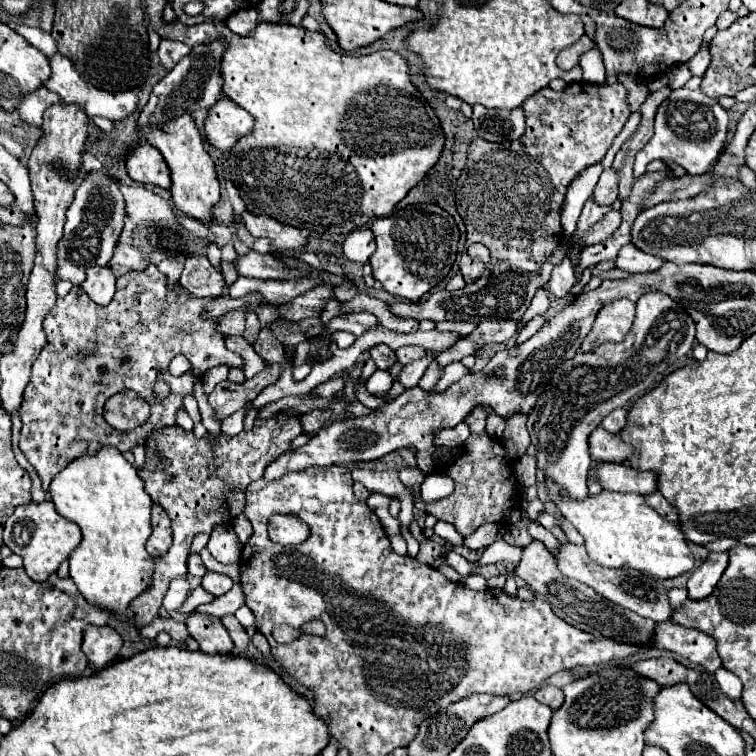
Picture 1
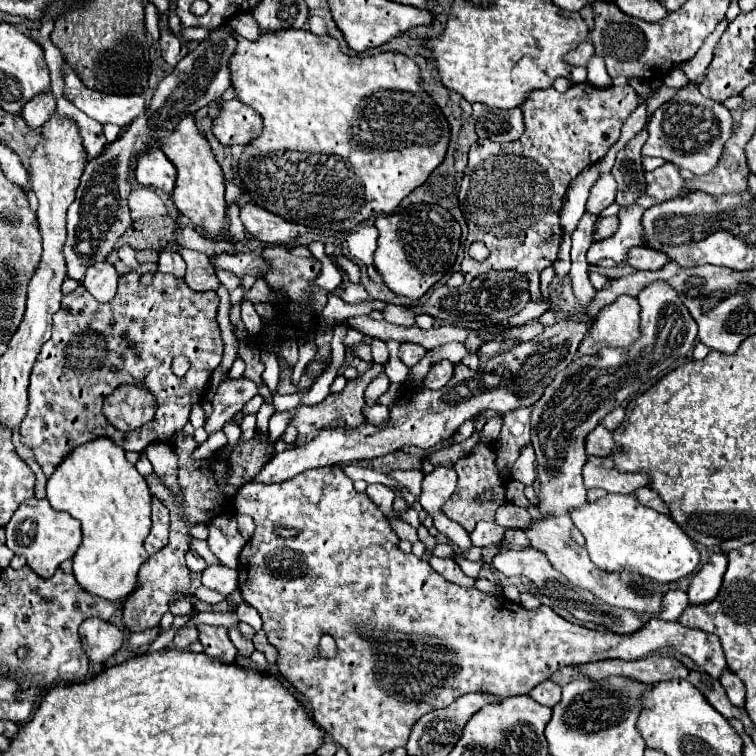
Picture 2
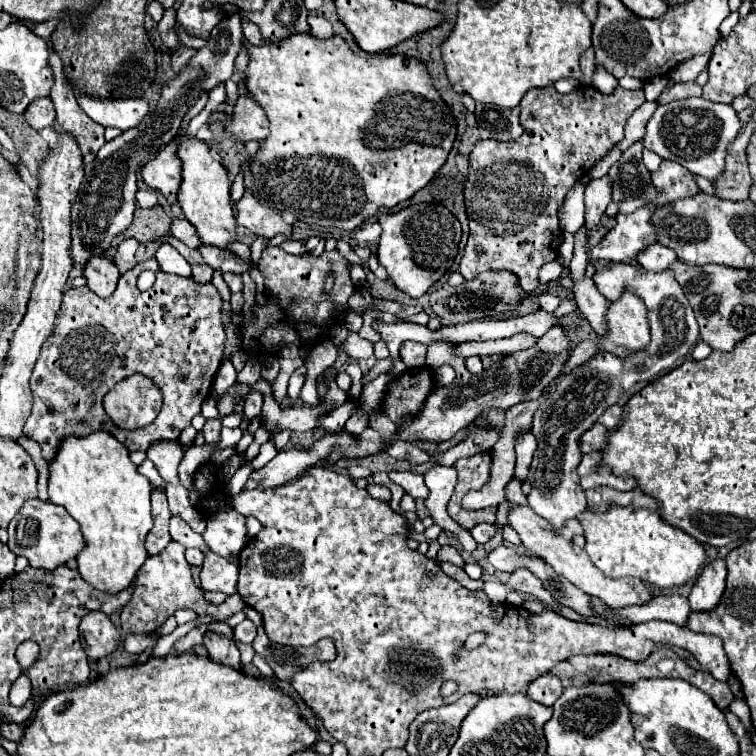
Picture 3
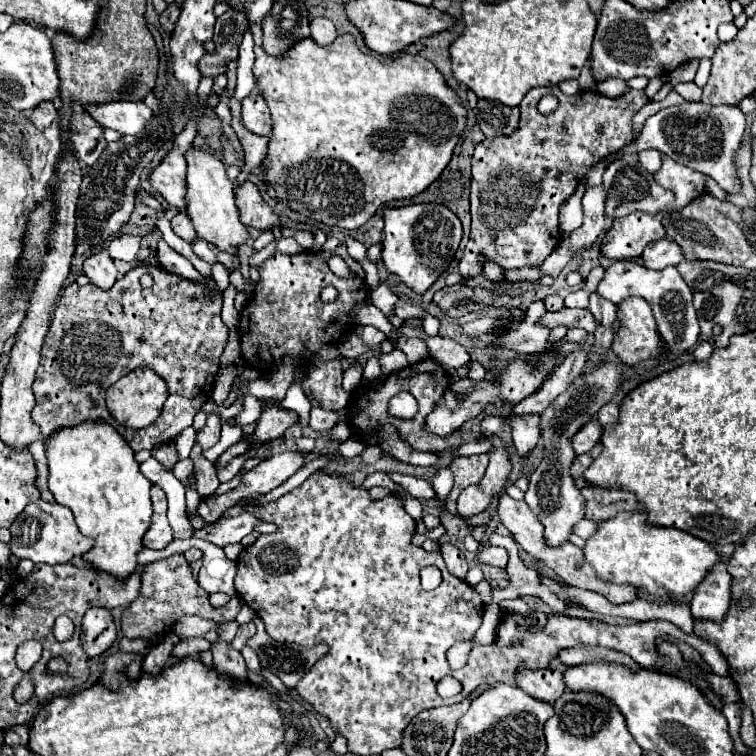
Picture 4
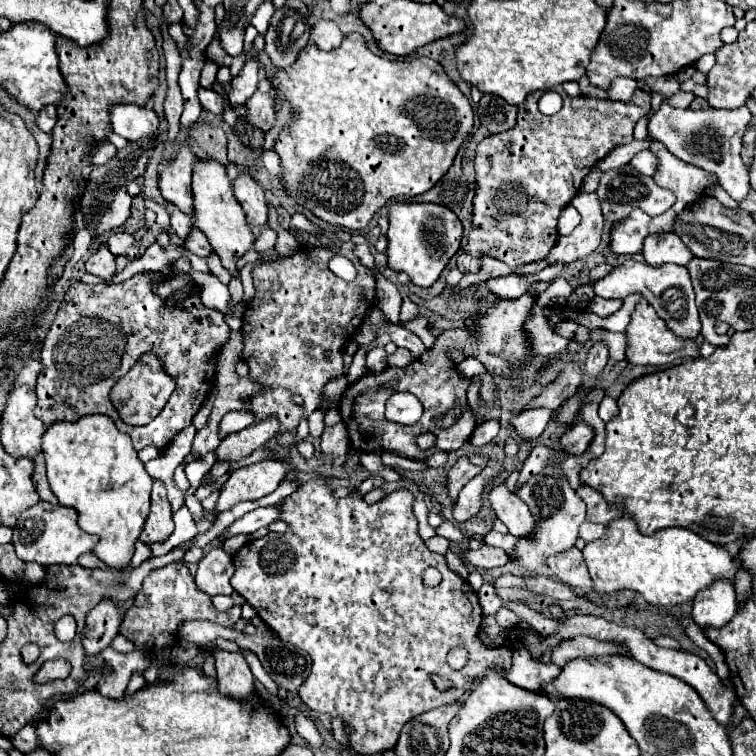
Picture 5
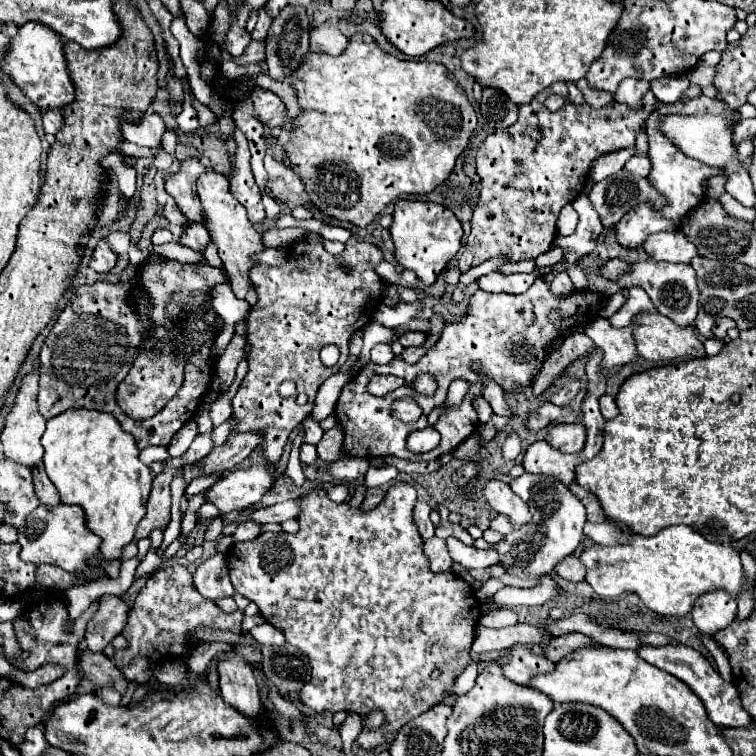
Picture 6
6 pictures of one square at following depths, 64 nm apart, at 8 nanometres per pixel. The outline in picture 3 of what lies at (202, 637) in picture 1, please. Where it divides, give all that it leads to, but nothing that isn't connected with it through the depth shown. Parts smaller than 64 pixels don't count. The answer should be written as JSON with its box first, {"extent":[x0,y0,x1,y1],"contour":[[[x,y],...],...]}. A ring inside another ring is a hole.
{"extent":[204,632,242,670],"contour":[[[208,632],[204,636],[204,646],[206,650],[210,652],[210,658],[218,664],[224,664],[224,666],[230,666],[234,670],[242,670],[242,664],[240,664],[240,652],[234,644],[234,640],[228,640],[224,636],[218,636],[214,632]]]}

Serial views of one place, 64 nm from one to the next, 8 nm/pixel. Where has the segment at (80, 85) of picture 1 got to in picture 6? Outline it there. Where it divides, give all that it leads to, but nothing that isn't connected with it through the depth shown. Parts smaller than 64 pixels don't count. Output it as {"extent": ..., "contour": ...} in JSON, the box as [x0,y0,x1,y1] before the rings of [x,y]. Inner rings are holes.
{"extent":[122,112,166,148],"contour":[[[148,112],[146,116],[142,116],[138,126],[132,124],[122,126],[122,134],[126,136],[126,140],[144,148],[160,148],[162,146],[160,140],[164,132],[166,132],[166,124],[156,112]]]}

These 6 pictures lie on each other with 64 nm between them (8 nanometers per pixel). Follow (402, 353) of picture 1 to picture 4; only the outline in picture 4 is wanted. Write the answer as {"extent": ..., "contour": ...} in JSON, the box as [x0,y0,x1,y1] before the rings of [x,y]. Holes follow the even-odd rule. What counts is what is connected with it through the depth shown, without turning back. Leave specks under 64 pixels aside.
{"extent":[396,336,428,364],"contour":[[[400,336],[396,338],[396,346],[406,354],[410,364],[416,364],[428,356],[428,348],[422,342],[422,338],[410,338],[410,336]]]}

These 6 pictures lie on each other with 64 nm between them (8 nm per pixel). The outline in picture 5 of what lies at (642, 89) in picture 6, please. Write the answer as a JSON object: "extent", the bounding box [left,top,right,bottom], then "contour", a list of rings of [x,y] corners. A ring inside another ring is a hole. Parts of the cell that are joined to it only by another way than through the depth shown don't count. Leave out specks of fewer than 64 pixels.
{"extent":[608,78,638,100],"contour":[[[618,78],[612,82],[612,88],[608,90],[610,100],[632,100],[634,92],[638,90],[638,82],[632,78]]]}

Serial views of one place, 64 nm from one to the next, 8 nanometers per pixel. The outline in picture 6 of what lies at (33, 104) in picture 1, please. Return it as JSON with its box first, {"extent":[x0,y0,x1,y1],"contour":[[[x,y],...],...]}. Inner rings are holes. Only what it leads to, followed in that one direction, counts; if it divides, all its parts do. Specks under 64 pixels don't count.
{"extent":[42,110,62,138],"contour":[[[44,110],[42,114],[42,124],[44,124],[44,132],[52,138],[56,136],[56,132],[62,128],[62,112],[60,110]]]}

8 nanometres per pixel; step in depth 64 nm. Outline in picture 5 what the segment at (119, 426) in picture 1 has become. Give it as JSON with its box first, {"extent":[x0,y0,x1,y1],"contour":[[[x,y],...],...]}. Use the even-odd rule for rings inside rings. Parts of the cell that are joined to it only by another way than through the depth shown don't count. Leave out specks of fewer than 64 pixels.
{"extent":[110,354,176,426],"contour":[[[144,354],[130,368],[130,372],[116,382],[116,386],[110,392],[110,398],[114,408],[120,412],[120,418],[126,424],[142,426],[142,424],[148,424],[162,410],[162,406],[166,406],[174,390],[176,390],[176,380],[172,380],[168,372],[164,372],[164,362],[156,354]]]}

